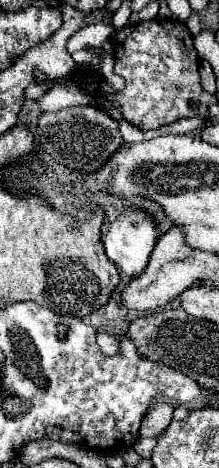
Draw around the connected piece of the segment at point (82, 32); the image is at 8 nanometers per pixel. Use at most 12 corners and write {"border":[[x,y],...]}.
{"border":[[94,23],[67,41],[69,53],[87,45],[102,47],[115,33],[113,25]]}

